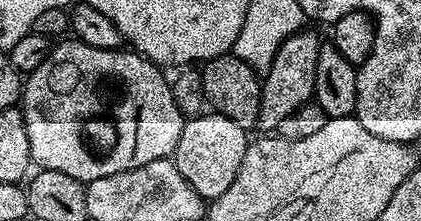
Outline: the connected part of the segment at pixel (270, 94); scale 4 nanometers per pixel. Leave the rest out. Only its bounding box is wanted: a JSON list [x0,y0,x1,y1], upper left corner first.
[258,30,320,133]

